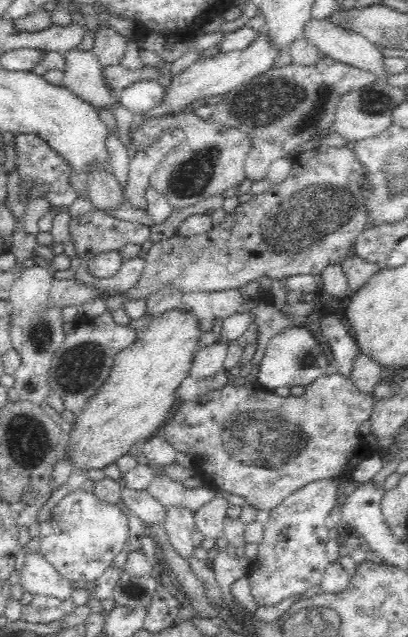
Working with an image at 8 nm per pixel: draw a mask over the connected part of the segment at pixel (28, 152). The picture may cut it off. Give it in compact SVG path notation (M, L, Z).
M16 134L16 171L18 171L19 183L28 183L32 187L48 185L48 193L43 196L54 206L67 208L77 197L77 190L73 187L71 179L73 178L70 162L57 153L53 152L50 145L35 134Z

